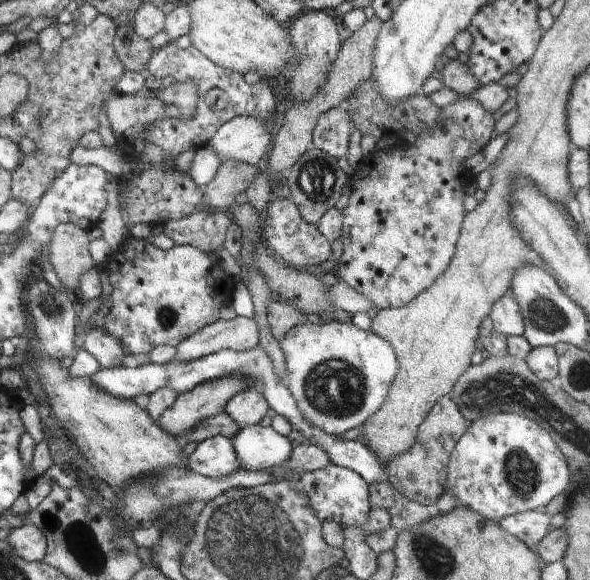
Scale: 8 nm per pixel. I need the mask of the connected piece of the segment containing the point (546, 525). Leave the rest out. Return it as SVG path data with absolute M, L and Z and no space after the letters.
M529 510L507 516L504 520L497 521L497 523L504 530L525 541L526 544L533 544L535 547L551 531L551 520L552 517L542 511Z

